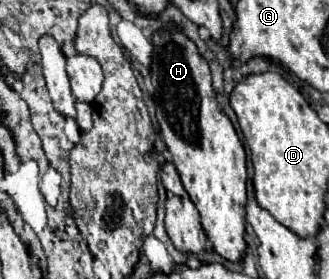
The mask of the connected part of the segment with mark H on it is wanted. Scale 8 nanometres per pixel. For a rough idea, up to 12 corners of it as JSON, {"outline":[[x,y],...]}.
{"outline":[[166,24],[152,100],[214,250],[244,256],[246,152],[208,62]]}

